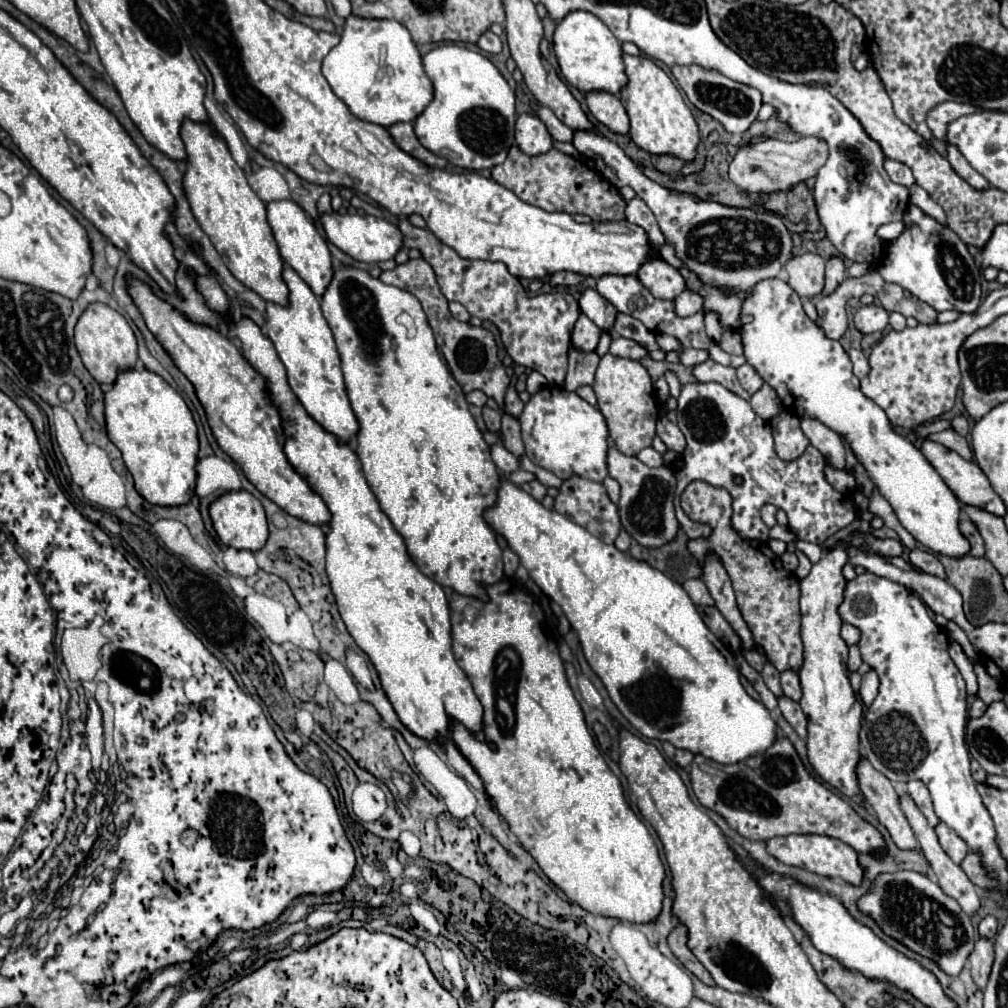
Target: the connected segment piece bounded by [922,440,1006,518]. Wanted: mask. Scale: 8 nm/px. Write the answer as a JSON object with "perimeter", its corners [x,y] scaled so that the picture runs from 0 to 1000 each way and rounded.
{"perimeter":[[[919,437],[915,440],[915,450],[921,454],[921,458],[929,464],[929,468],[935,472],[935,476],[940,480],[940,484],[948,490],[948,494],[958,500],[958,502],[970,502],[986,512],[996,512],[998,510],[998,502],[994,498],[994,494],[986,488],[986,484],[982,482],[982,476],[978,474],[978,470],[968,462],[968,458],[960,458],[956,454],[952,454],[948,448],[929,440],[929,438],[923,438]]]}

